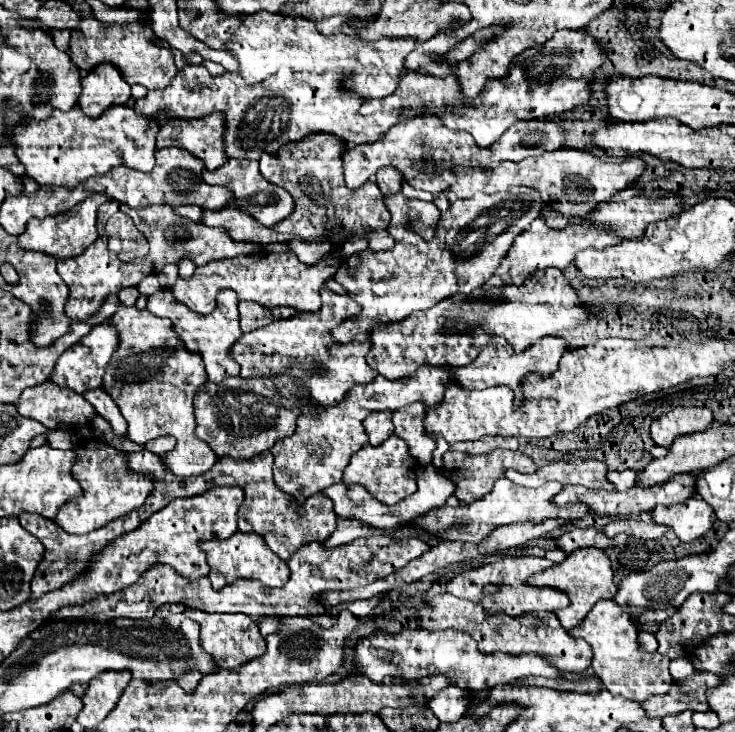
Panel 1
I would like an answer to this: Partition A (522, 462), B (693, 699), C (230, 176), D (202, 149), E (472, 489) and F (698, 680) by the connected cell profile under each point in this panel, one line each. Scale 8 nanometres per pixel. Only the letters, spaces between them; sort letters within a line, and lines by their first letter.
A E
B F
C
D

